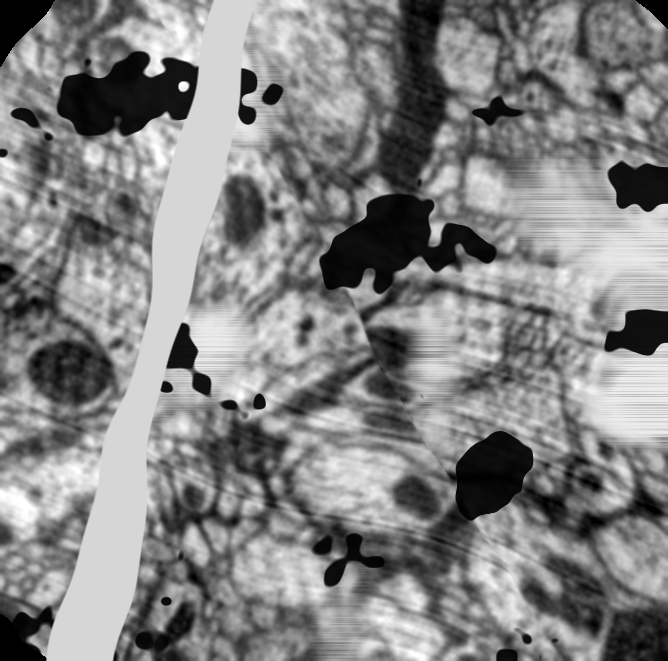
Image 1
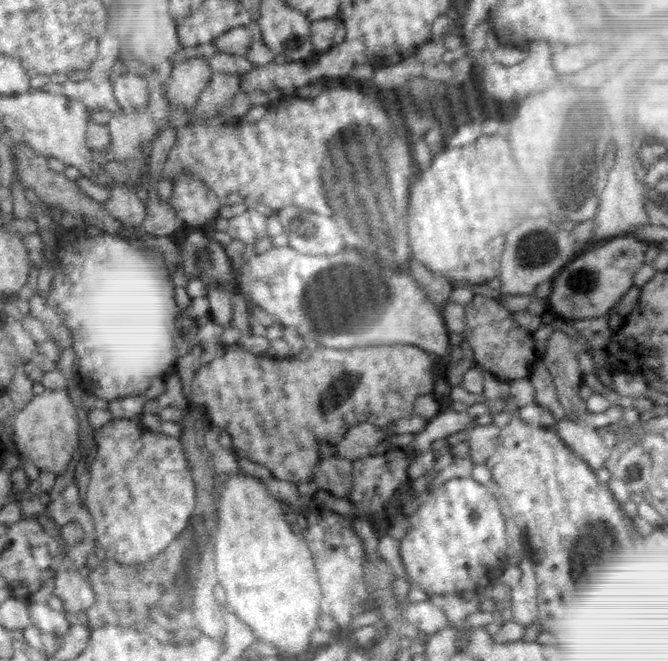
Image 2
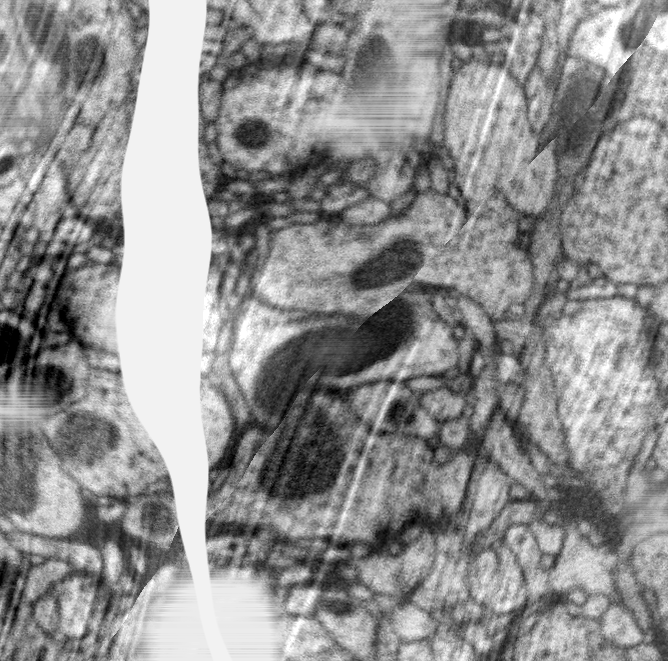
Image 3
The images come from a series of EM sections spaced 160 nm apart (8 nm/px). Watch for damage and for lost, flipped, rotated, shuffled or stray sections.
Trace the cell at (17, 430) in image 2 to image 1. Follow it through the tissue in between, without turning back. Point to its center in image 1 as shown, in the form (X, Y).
(470, 59)

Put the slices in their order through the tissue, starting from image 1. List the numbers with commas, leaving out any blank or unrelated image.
1, 2, 3

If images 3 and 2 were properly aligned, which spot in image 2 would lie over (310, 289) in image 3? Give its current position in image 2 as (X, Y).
(385, 372)

